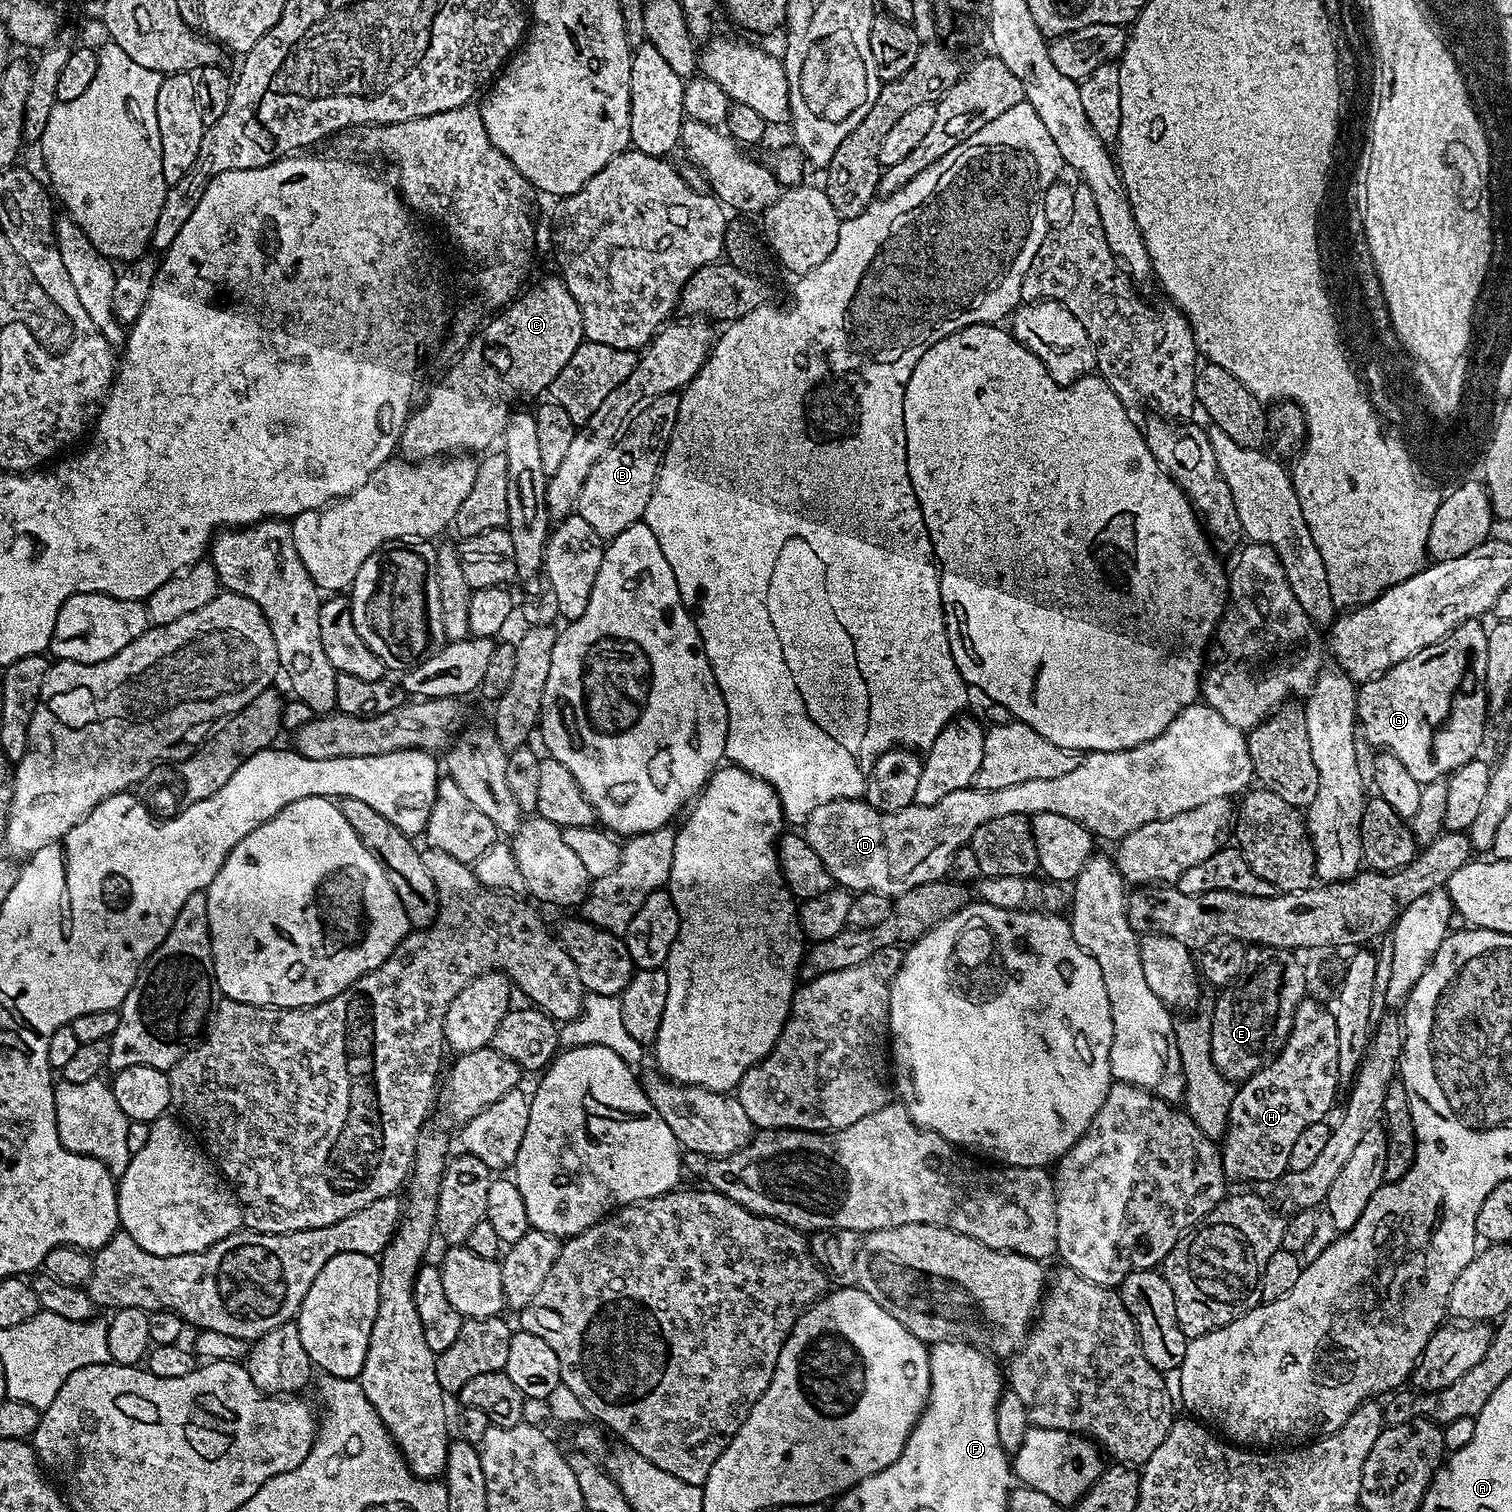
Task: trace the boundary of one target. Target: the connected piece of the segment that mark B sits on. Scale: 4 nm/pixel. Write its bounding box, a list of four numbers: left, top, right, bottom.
[575,393,680,538]

